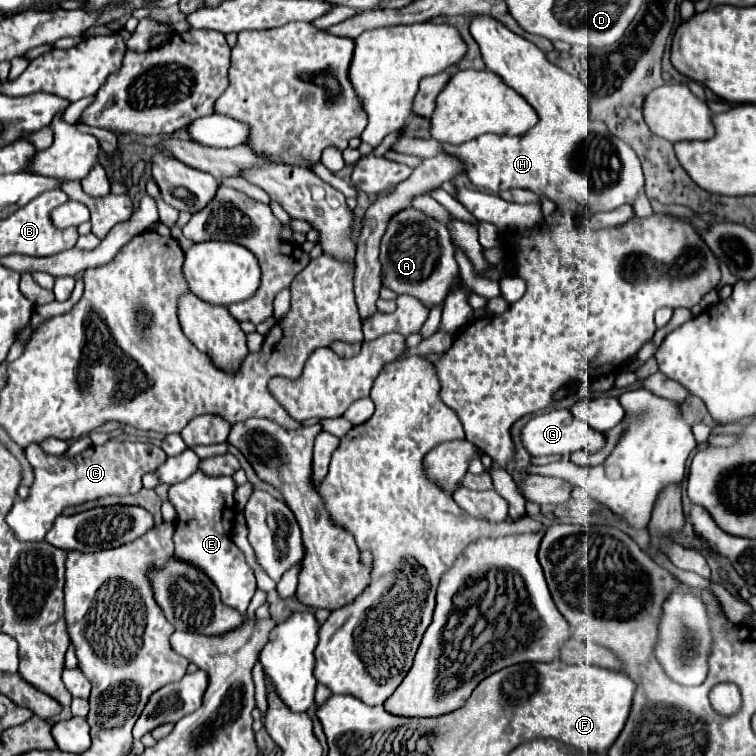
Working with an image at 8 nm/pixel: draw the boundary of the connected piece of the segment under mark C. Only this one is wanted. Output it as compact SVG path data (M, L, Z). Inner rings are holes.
M110 439L104 445L90 445L74 457L50 455L40 447L30 445L26 449L26 459L34 469L34 485L26 501L16 501L12 511L6 515L6 523L16 533L20 541L42 541L48 533L46 525L54 525L56 517L72 505L86 501L96 501L108 495L136 495L142 489L144 473L154 471L166 461L166 453L150 443L130 443Z

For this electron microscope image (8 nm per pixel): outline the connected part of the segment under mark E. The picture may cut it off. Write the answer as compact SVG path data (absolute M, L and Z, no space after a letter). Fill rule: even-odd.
M198 469L186 481L168 489L168 501L176 509L176 531L172 537L174 557L182 563L194 565L210 577L220 591L222 603L246 615L248 603L256 591L256 579L244 553L232 543L234 491L236 485L232 477L210 477Z

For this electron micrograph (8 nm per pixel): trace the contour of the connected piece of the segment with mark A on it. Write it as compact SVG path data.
M406 207L388 221L380 241L378 259L382 263L382 285L398 295L418 297L428 309L432 309L444 301L452 283L460 275L454 253L456 249L454 245L450 249L450 235L444 223L414 207Z

